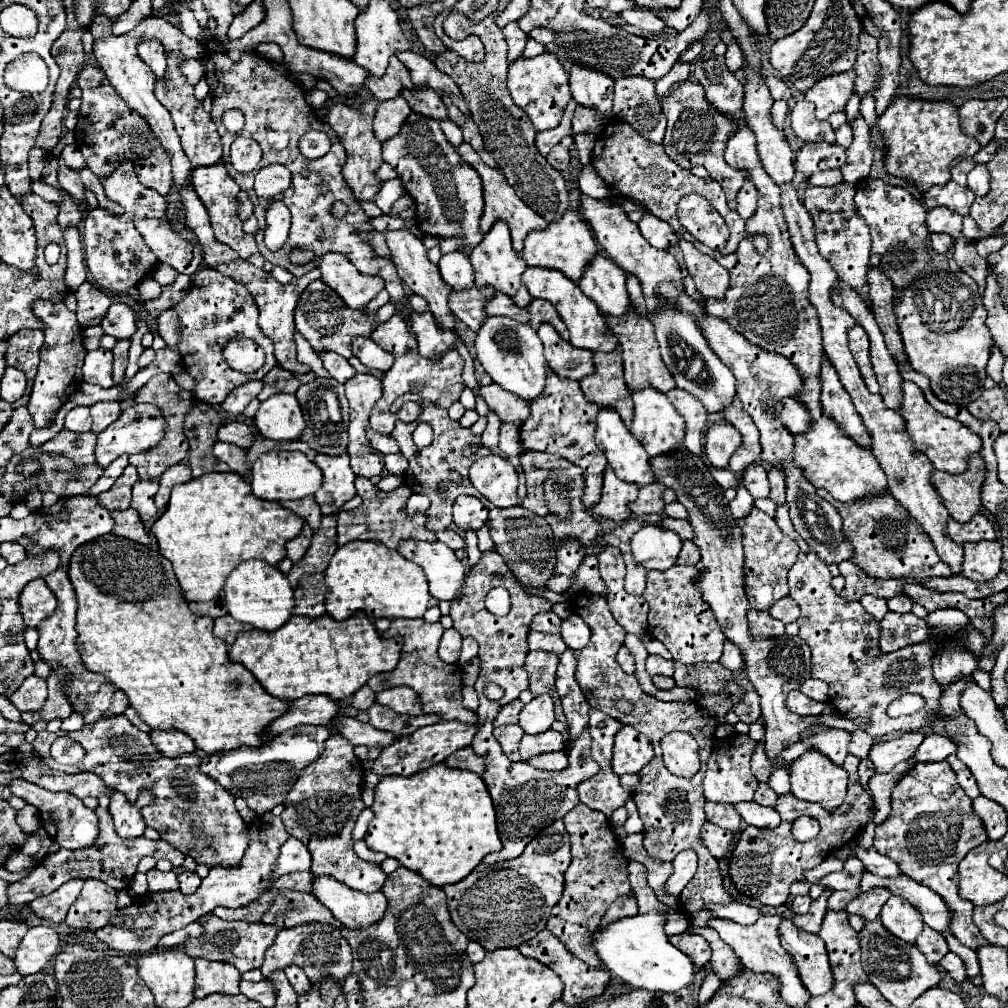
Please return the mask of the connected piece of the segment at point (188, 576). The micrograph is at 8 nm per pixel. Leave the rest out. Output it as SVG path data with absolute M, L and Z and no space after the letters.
M208 472L190 482L178 484L172 488L172 496L166 512L152 524L152 532L158 540L160 554L168 558L174 566L174 574L178 576L182 594L188 602L210 602L224 588L230 572L242 564L244 560L266 560L270 564L278 564L286 558L286 540L292 540L300 534L304 522L288 508L282 508L278 502L256 498L250 490L250 482L236 472Z

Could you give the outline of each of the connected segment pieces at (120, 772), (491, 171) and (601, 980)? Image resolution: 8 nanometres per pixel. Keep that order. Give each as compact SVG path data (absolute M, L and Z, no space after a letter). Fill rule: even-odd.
M102 716L94 724L84 724L84 728L76 732L42 730L38 732L32 746L42 758L46 758L52 770L60 770L66 774L76 774L80 770L94 772L118 792L148 788L152 794L156 794L156 800L154 804L142 810L146 824L158 830L160 836L166 842L170 842L174 848L182 850L182 854L192 856L198 864L206 864L210 868L218 864L236 866L242 860L242 854L246 850L248 826L244 824L244 820L240 818L234 806L234 796L222 786L218 786L212 778L200 772L198 766L202 758L196 752L180 756L180 758L172 758L172 760L162 758L154 750L148 734L138 730L124 716ZM58 736L68 736L84 746L86 756L82 764L60 766L50 756L50 744Z
M462 142L462 144L456 148L456 152L458 152L468 164L474 166L474 170L480 174L482 184L484 184L484 214L482 214L482 218L480 218L480 232L486 234L486 230L490 230L490 226L492 226L494 220L498 220L498 218L500 218L500 220L506 220L506 224L508 224L508 228L510 228L510 232L512 232L512 244L518 246L518 250L522 250L522 242L524 242L526 234L528 234L530 230L540 230L542 226L546 226L546 220L544 220L540 214L536 214L530 206L526 206L526 204L516 196L514 188L506 182L504 174L498 172L496 168L490 168L488 164L484 164L484 162L480 160L480 156L472 150L472 146L470 146L468 142Z
M542 930L536 938L532 938L530 942L518 946L520 954L522 956L530 956L530 958L536 958L538 962L546 964L548 968L552 968L564 982L564 994L562 994L562 1000L564 1002L570 1002L570 1004L582 1004L590 998L596 998L604 992L606 984L610 982L610 976L602 970L602 968L590 968L586 966L582 960L578 960L570 950L566 950L566 946L554 936L550 934L548 930Z

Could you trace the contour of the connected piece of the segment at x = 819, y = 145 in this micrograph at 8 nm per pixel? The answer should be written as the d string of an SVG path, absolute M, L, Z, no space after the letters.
M808 142L798 152L794 168L800 174L812 176L818 170L828 168L842 168L846 164L846 150L838 144L826 144L826 142Z

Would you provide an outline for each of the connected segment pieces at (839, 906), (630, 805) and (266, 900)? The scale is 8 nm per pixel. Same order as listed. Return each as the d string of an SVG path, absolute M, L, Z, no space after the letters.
M832 892L828 898L828 910L844 910L854 896L854 892Z
M632 798L626 800L626 810L628 810L628 820L624 824L624 830L630 834L630 832L642 832L642 820L638 816L638 810L636 810L636 804Z
M270 890L270 894L264 894L262 898L258 898L258 902L250 902L250 906L242 906L242 908L214 908L212 914L222 918L222 920L246 920L246 922L258 922L262 920L264 912L270 908L270 904L274 902L274 890Z

